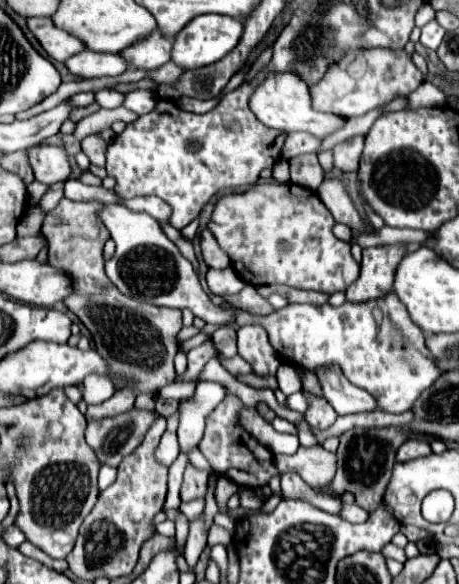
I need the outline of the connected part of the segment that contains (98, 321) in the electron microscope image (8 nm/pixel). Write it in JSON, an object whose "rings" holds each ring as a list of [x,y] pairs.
{"rings":[[[61,198],[57,208],[45,216],[41,226],[41,234],[49,244],[49,264],[69,274],[73,294],[77,298],[65,298],[63,304],[87,326],[93,336],[95,350],[109,364],[111,372],[127,378],[127,386],[123,390],[115,390],[109,400],[89,406],[85,414],[87,418],[105,418],[127,412],[137,394],[157,392],[159,388],[171,384],[175,380],[175,376],[171,376],[171,342],[175,344],[175,334],[181,330],[179,310],[137,302],[123,296],[115,284],[107,280],[103,268],[103,242],[109,238],[109,232],[97,218],[99,206],[103,204]]]}

